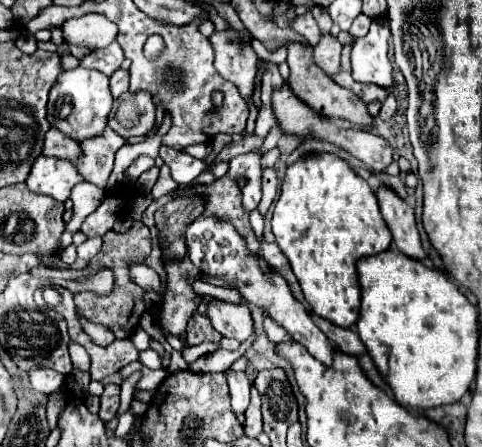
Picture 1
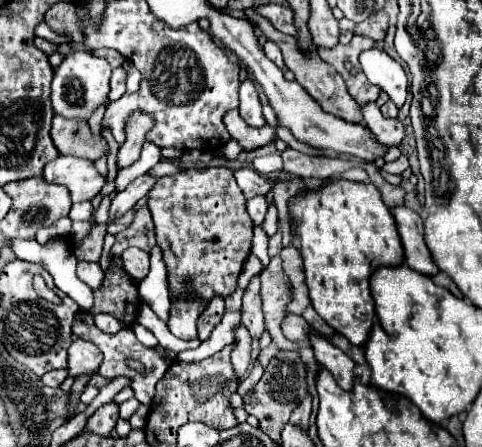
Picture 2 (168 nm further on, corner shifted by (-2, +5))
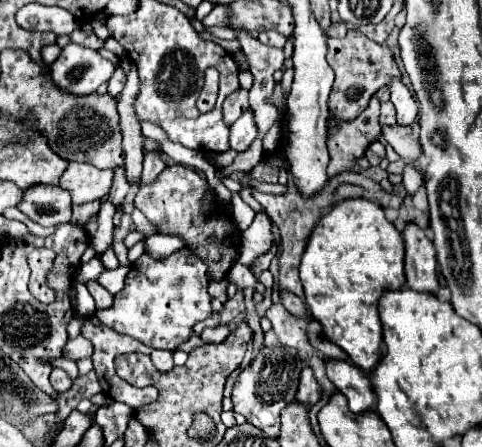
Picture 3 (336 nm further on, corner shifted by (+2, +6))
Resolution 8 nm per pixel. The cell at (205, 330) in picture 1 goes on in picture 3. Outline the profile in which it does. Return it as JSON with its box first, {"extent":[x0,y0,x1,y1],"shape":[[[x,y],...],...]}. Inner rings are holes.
{"extent":[208,277,228,311],"shape":[[[224,277],[222,281],[210,281],[208,287],[210,287],[208,293],[212,297],[212,309],[220,311],[224,307],[224,303],[228,301],[228,295],[226,295],[226,289],[224,289],[224,287],[228,287],[228,277]]]}

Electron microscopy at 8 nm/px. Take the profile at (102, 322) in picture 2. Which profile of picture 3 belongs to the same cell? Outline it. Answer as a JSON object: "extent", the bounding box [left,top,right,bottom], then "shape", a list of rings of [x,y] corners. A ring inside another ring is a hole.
{"extent":[96,249,212,349],"shape":[[[180,249],[166,259],[154,259],[144,253],[130,269],[124,289],[114,297],[110,309],[96,311],[96,317],[118,333],[130,335],[144,345],[156,349],[176,349],[184,343],[194,325],[212,315],[208,295],[206,265],[200,257],[194,257],[190,249]]]}

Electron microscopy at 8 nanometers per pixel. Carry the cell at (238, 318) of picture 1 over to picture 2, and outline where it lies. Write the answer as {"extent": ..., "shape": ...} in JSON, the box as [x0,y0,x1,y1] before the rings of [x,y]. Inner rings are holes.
{"extent":[232,324,252,380],"shape":[[[238,324],[234,330],[234,350],[232,350],[232,366],[234,366],[234,374],[240,380],[242,374],[246,374],[248,366],[250,366],[250,346],[252,346],[252,336],[248,332],[248,328],[244,324]]]}

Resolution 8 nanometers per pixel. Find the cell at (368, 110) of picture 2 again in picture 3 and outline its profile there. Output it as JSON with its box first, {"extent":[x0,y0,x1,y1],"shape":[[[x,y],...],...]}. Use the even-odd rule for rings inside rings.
{"extent":[382,125,422,161],"shape":[[[394,125],[394,127],[382,127],[382,139],[394,147],[394,151],[406,161],[416,161],[422,155],[420,149],[420,141],[418,135],[414,133],[412,127],[402,127],[402,125]]]}

